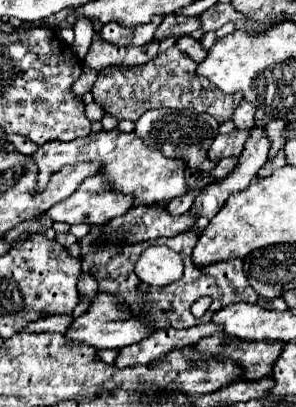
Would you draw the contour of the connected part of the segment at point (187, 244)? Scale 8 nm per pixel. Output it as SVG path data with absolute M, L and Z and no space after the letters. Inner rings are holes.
M93 226L91 232L81 238L81 258L83 258L83 272L99 278L99 292L109 294L113 298L117 298L119 306L125 306L129 312L133 312L133 316L137 316L143 324L151 326L153 330L167 330L167 328L189 328L189 326L197 326L197 324L205 324L211 320L211 314L217 312L223 306L229 306L233 302L246 302L256 304L258 294L248 283L243 272L243 262L241 260L227 260L227 262L217 262L211 264L207 268L197 268L191 264L191 252L193 246L197 242L199 230L187 230L183 234L177 234L173 238L159 238L155 240L155 244L165 244L171 250L175 250L183 262L185 262L185 274L181 280L173 282L171 286L151 286L145 284L137 278L135 274L135 264L141 256L141 252L145 248L149 248L149 242L141 242L141 244L131 244L131 246L121 246L121 248L111 248L111 246L95 246L95 240L99 238L99 228ZM201 296L211 296L211 308L205 312L203 320L195 318L191 314L191 304L201 298Z

